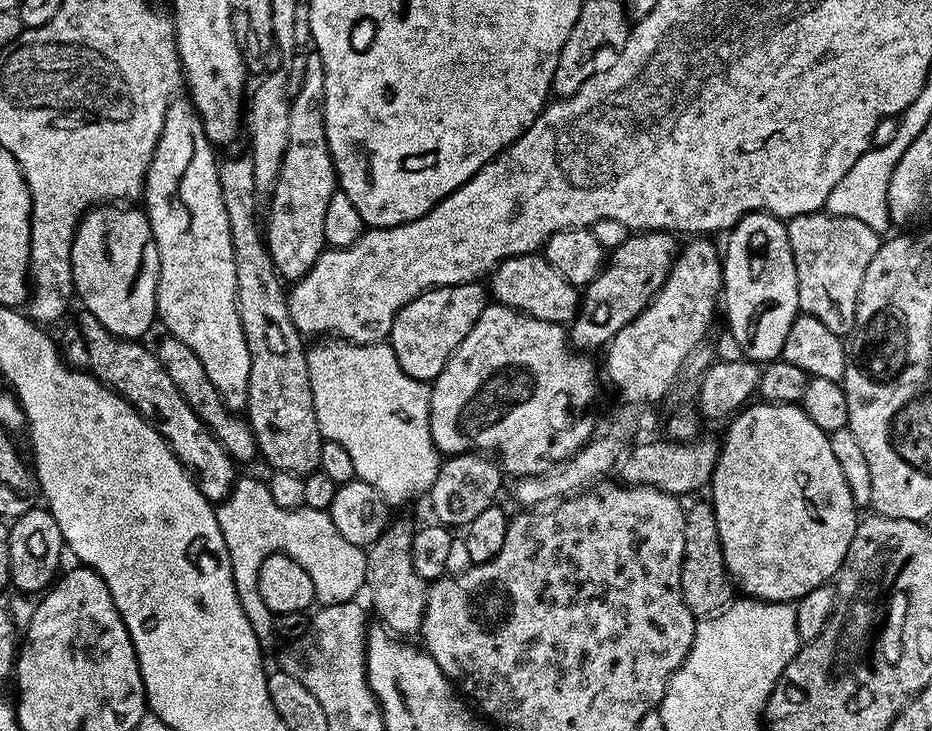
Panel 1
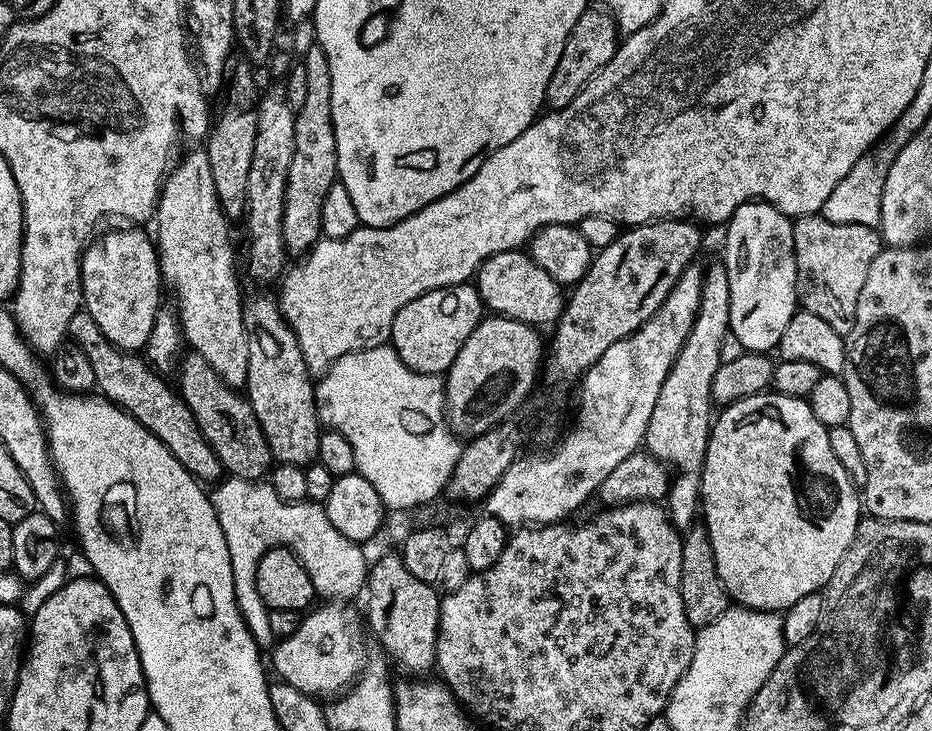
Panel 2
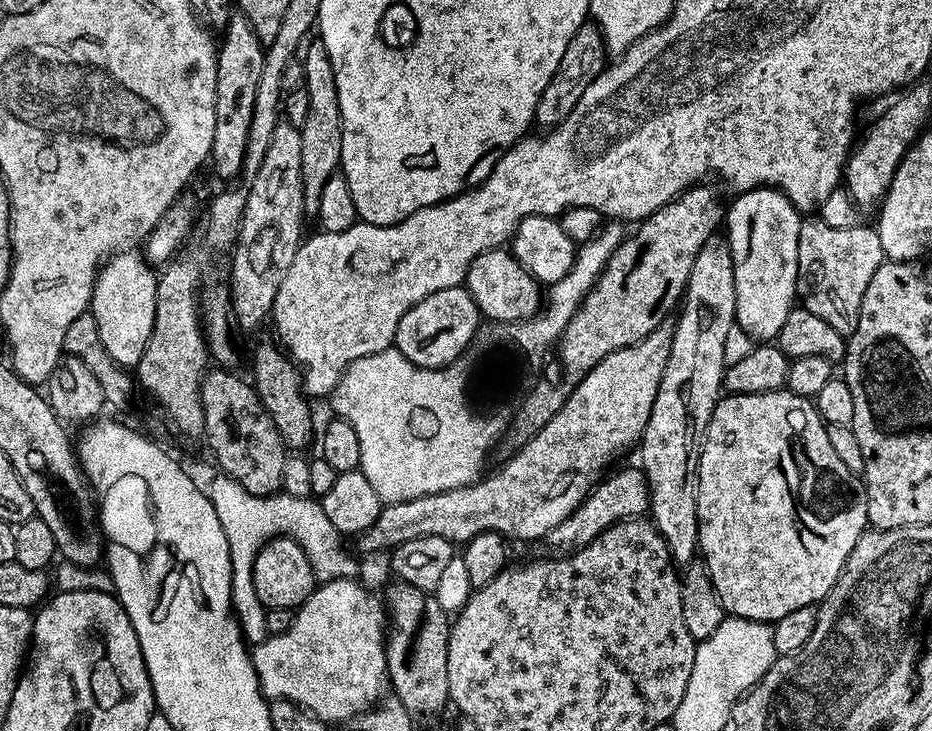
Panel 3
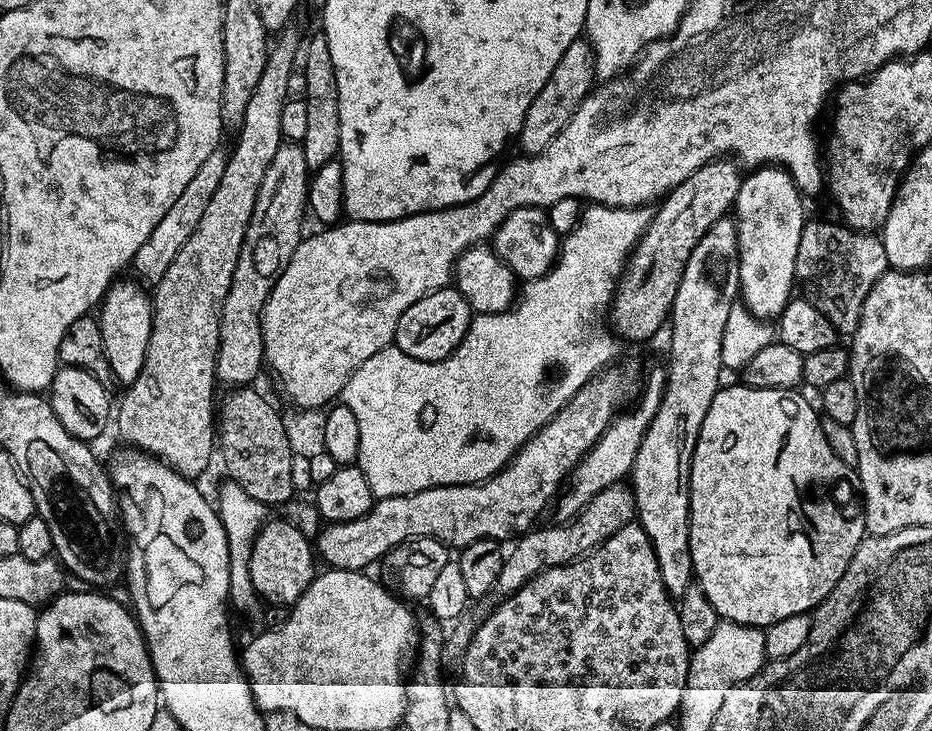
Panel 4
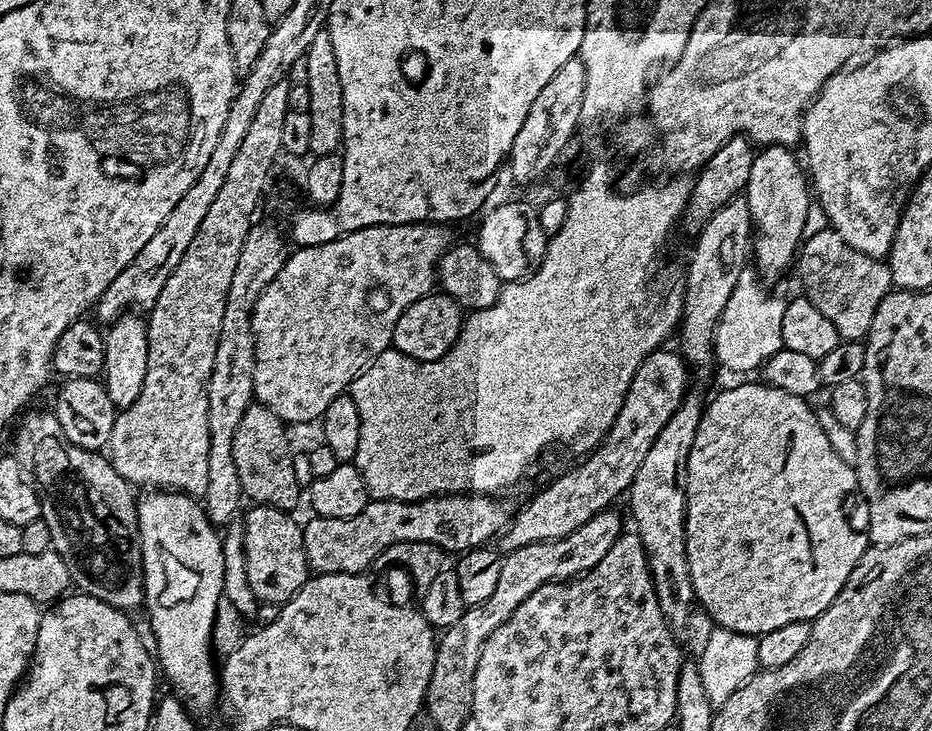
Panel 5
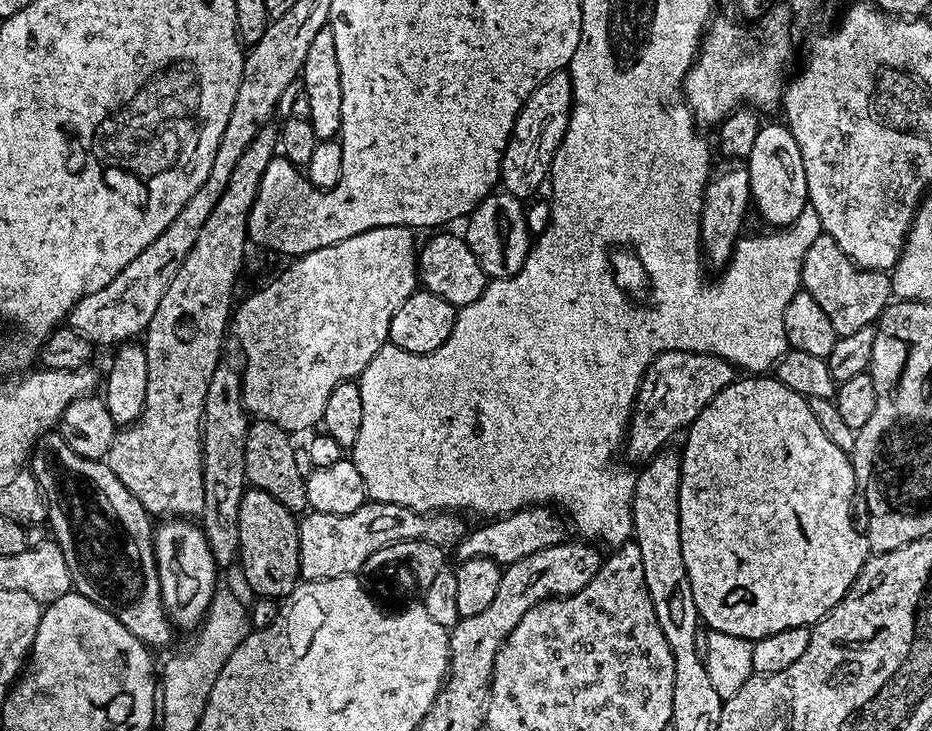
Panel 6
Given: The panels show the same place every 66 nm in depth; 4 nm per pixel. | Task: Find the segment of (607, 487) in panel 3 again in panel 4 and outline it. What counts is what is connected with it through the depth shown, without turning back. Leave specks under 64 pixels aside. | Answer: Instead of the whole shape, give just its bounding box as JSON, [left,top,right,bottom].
[494,482,636,598]

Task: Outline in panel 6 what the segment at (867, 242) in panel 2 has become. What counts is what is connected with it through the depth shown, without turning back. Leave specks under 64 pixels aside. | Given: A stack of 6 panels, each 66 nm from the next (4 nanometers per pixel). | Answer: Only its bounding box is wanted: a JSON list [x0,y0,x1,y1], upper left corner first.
[800,234,893,337]

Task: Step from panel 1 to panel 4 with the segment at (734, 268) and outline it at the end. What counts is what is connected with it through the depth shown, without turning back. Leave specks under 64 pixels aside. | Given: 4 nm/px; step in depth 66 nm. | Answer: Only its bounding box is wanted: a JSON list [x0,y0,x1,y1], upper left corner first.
[734,166,806,322]

